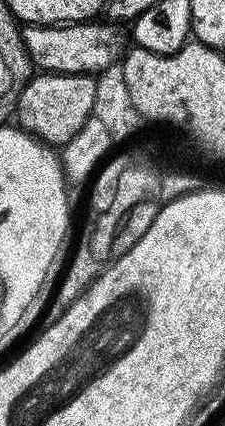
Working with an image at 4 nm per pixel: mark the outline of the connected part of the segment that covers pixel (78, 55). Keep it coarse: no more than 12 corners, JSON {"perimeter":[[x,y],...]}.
{"perimeter":[[115,24],[29,25],[46,73],[100,75],[121,56]]}

